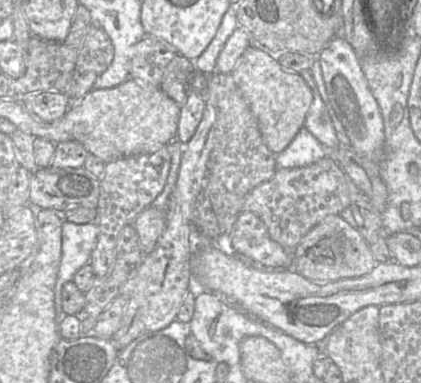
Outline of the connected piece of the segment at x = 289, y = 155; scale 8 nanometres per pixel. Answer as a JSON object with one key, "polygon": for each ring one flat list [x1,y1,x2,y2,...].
{"polygon":[[301,127,290,144,275,155,277,168,308,166,328,155,326,148,305,127]]}

